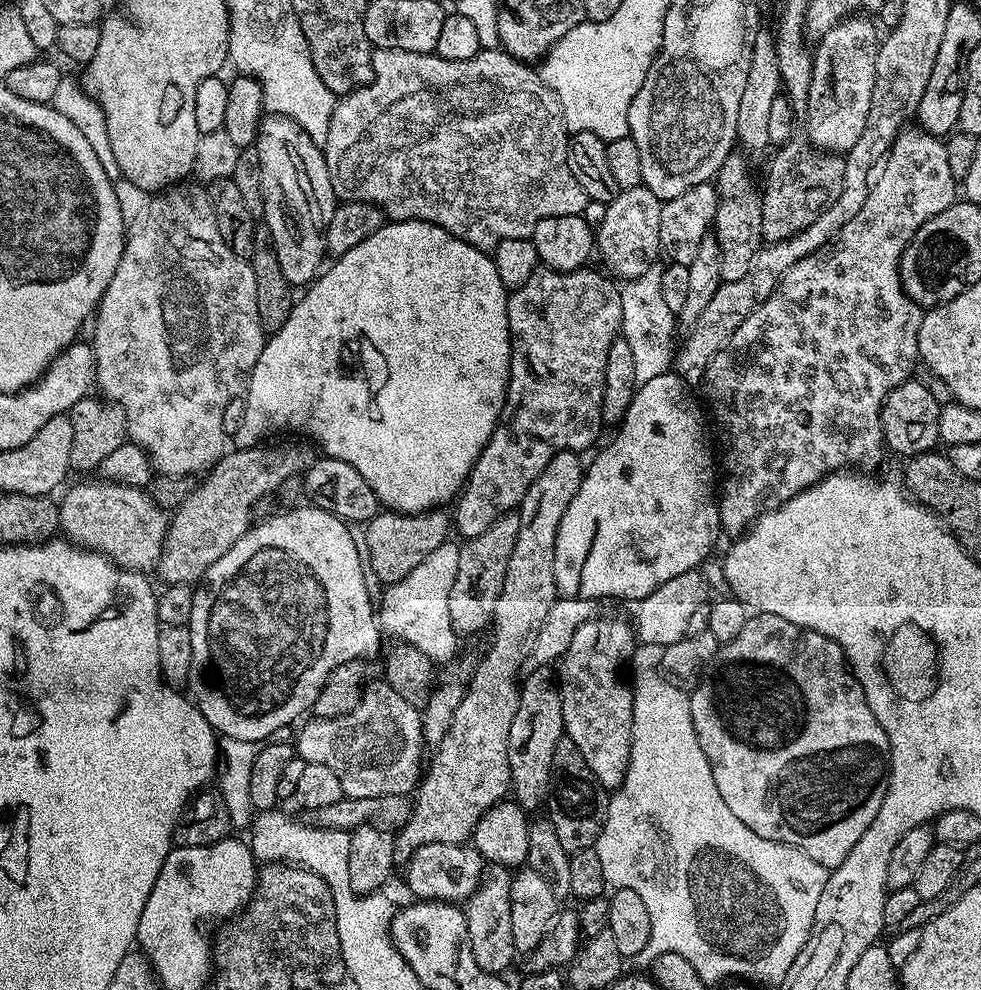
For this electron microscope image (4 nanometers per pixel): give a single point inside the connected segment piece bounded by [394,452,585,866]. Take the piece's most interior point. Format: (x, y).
(470, 774)

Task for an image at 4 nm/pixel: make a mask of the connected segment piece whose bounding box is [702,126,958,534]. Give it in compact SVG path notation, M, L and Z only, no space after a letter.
M919 126L901 128L896 133L895 142L890 145L871 181L866 194L866 203L862 205L862 210L858 210L858 214L854 214L854 218L850 218L850 222L846 222L846 226L842 226L842 230L838 230L838 234L834 234L834 238L830 238L830 242L826 242L826 246L814 250L814 254L802 258L802 262L798 262L794 266L790 266L790 270L786 270L786 274L778 282L778 286L772 294L763 297L757 303L756 309L749 314L746 322L742 322L742 326L738 326L738 330L734 330L734 338L730 338L727 346L704 369L702 373L704 396L712 403L712 416L720 423L720 428L724 431L723 496L719 501L719 506L720 527L725 533L743 533L755 521L761 511L760 503L767 496L773 500L771 502L773 505L779 506L785 500L797 496L799 492L814 487L819 480L823 480L825 476L831 476L833 472L848 470L853 466L872 470L868 468L874 467L883 456L886 456L886 445L880 425L880 411L890 390L894 390L902 382L913 379L920 359L918 330L920 329L922 309L904 293L904 288L900 284L900 259L917 230L926 222L930 222L930 218L934 218L934 214L942 214L942 210L946 210L946 206L956 203L957 199L958 182L954 178L954 174L950 174L950 165L946 162L944 140L938 136L931 136Z

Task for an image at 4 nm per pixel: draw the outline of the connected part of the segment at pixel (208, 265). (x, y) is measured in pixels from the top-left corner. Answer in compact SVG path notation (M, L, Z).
M181 182L159 194L152 196L152 201L146 209L146 214L142 218L131 225L127 229L126 239L124 241L124 249L122 250L122 258L118 262L118 270L114 270L114 278L110 278L110 286L106 286L106 294L100 300L100 306L94 313L94 325L96 329L92 332L90 343L92 345L92 353L94 354L94 362L96 363L96 378L94 381L95 387L100 388L99 395L109 402L119 404L120 408L126 414L128 419L128 440L136 444L148 456L148 461L152 463L153 469L162 476L196 476L204 474L211 469L212 465L220 461L220 457L225 455L226 447L224 448L224 440L226 440L225 428L223 426L223 414L229 408L232 400L237 399L245 391L248 375L254 370L254 366L260 360L260 355L264 349L264 341L266 334L262 330L262 322L258 318L258 282L254 282L254 270L251 263L245 257L234 254L234 250L230 250L230 246L226 246L226 242L222 242L222 234L218 234L218 222L214 222L214 210L210 206L210 198L207 191L199 183L196 182Z

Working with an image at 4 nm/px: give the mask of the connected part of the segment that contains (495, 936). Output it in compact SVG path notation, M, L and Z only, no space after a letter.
M500 864L491 865L485 871L478 890L466 901L464 917L470 934L470 950L474 950L474 962L484 972L507 973L507 968L517 959L514 946L514 929L510 923L510 886L512 876L509 869Z

